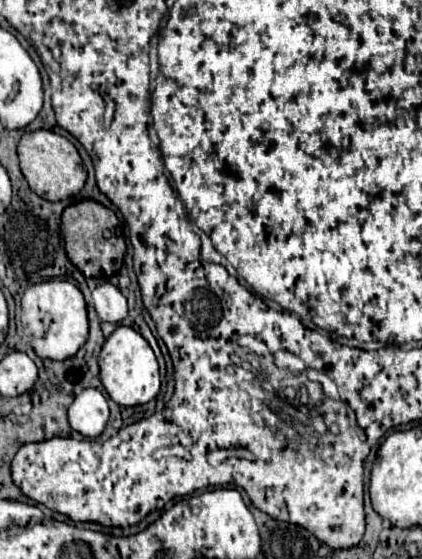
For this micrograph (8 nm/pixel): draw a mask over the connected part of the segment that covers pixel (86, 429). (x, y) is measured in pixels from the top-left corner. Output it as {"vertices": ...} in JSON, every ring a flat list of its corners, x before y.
{"vertices":[[97,388,83,390,69,408,69,424,87,438,97,438,109,420,109,406]]}

